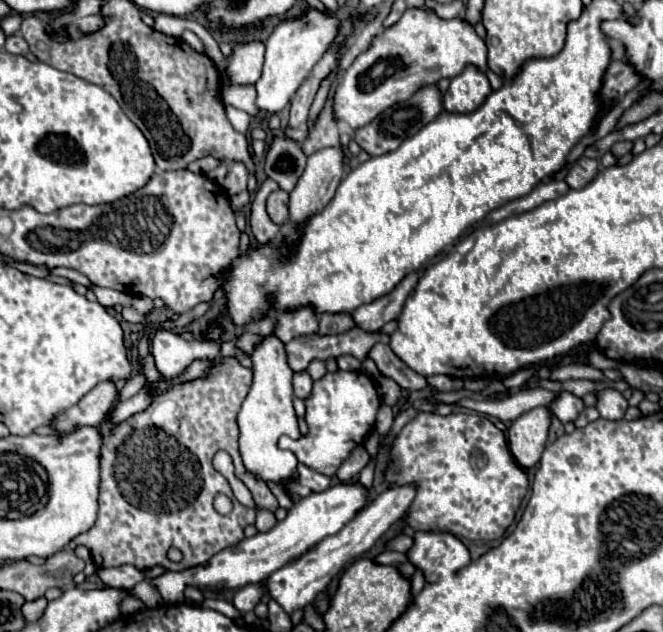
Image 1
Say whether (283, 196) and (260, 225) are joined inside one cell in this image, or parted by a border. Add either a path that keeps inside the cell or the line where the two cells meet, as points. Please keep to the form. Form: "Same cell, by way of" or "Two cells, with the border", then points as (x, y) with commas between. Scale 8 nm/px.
Two cells, with the border (279, 188), (269, 195), (269, 198), (266, 202), (266, 208), (269, 217), (271, 217), (271, 219), (277, 225), (281, 226)

